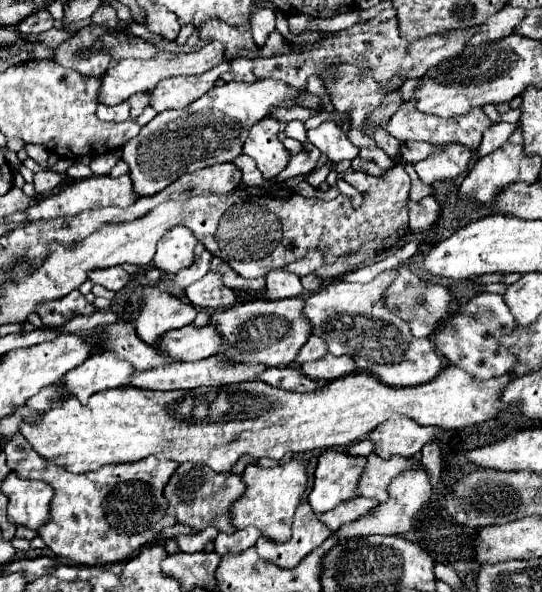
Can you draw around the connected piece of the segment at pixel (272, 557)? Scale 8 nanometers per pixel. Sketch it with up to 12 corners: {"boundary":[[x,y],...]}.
{"boundary":[[302,499],[294,513],[292,539],[256,541],[262,559],[296,567],[332,531]]}

